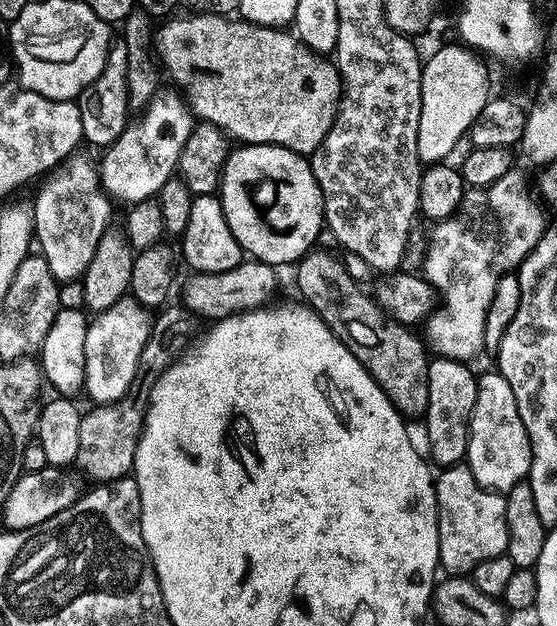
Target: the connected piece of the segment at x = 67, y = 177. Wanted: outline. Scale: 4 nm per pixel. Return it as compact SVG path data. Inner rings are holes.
M71 159L65 167L55 171L49 177L50 182L39 192L34 204L32 203L34 240L37 247L39 244L41 256L47 260L48 266L51 267L51 272L58 282L77 281L81 278L88 270L88 262L92 262L92 254L96 254L96 248L100 246L102 236L111 227L110 207L112 207L112 201L100 187L98 169L93 163L90 165L88 161L78 159Z

